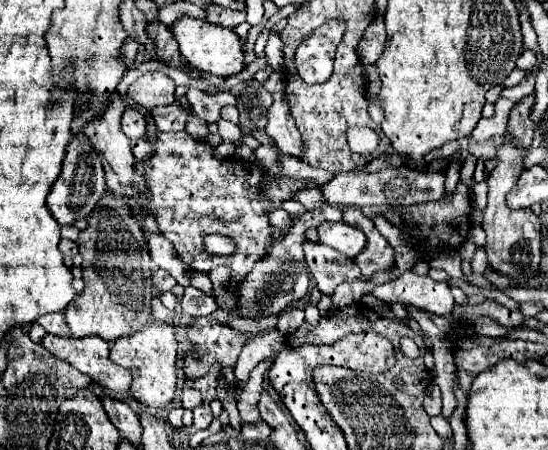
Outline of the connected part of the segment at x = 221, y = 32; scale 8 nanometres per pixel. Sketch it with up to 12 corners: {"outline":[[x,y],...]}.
{"outline":[[205,20],[173,24],[181,56],[197,70],[245,68],[239,36]]}

